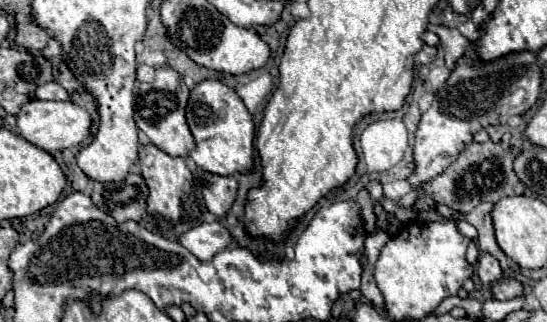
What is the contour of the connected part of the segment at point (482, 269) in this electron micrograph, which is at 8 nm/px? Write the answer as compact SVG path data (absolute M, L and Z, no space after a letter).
M481 254L479 264L477 264L477 274L483 284L495 284L497 280L501 280L503 270L501 270L497 258L493 258L491 254Z

